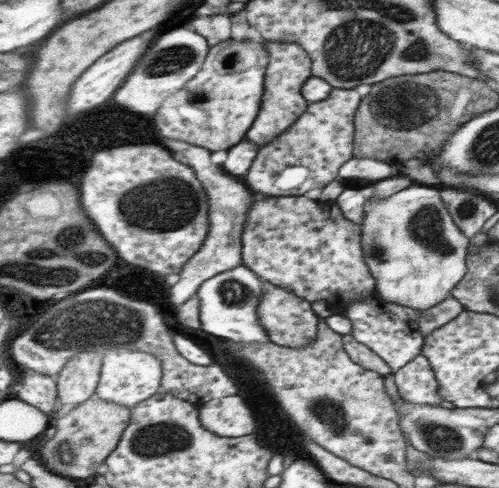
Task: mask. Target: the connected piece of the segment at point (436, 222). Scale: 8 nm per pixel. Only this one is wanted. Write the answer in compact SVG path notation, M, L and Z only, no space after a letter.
M415 184L387 198L369 197L365 202L364 217L359 226L362 230L362 253L376 282L375 291L379 298L387 302L414 308L421 314L423 310L439 305L467 272L466 250L469 241L450 217L438 189Z

